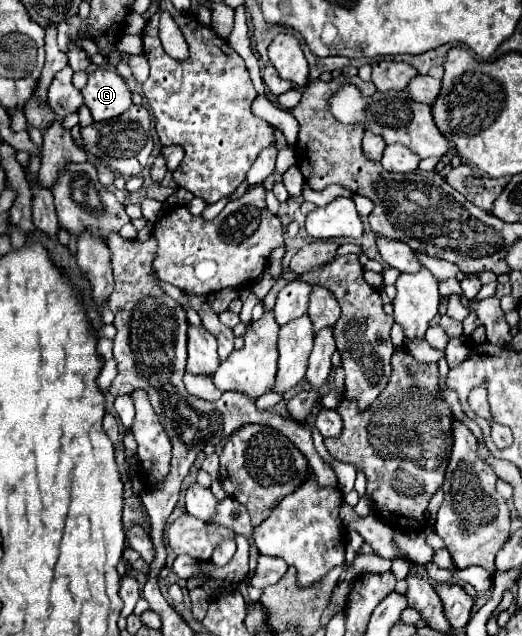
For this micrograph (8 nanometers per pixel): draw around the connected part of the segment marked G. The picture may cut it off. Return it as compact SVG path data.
M97 68L91 72L81 94L95 122L115 118L133 104L125 80L113 68Z

